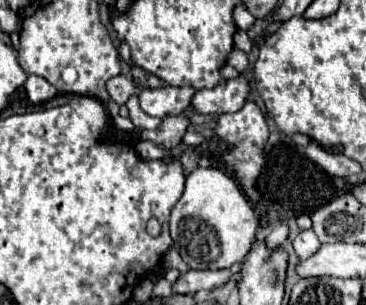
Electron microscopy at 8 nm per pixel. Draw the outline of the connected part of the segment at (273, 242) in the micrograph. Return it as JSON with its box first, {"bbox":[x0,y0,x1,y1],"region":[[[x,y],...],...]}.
{"bbox":[268,222,290,248],"region":[[[282,222],[282,224],[278,224],[270,234],[268,234],[268,246],[270,248],[276,248],[278,244],[282,244],[286,238],[288,238],[288,234],[290,234],[290,226],[286,224],[286,222]]]}

